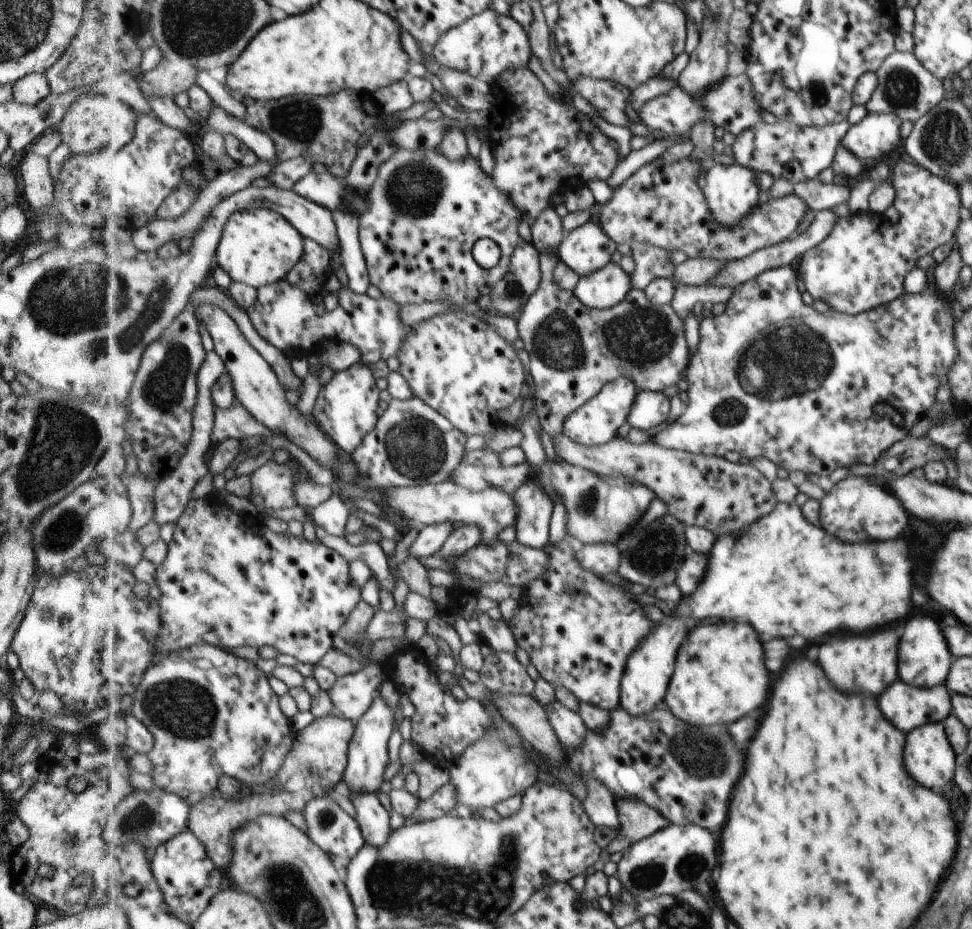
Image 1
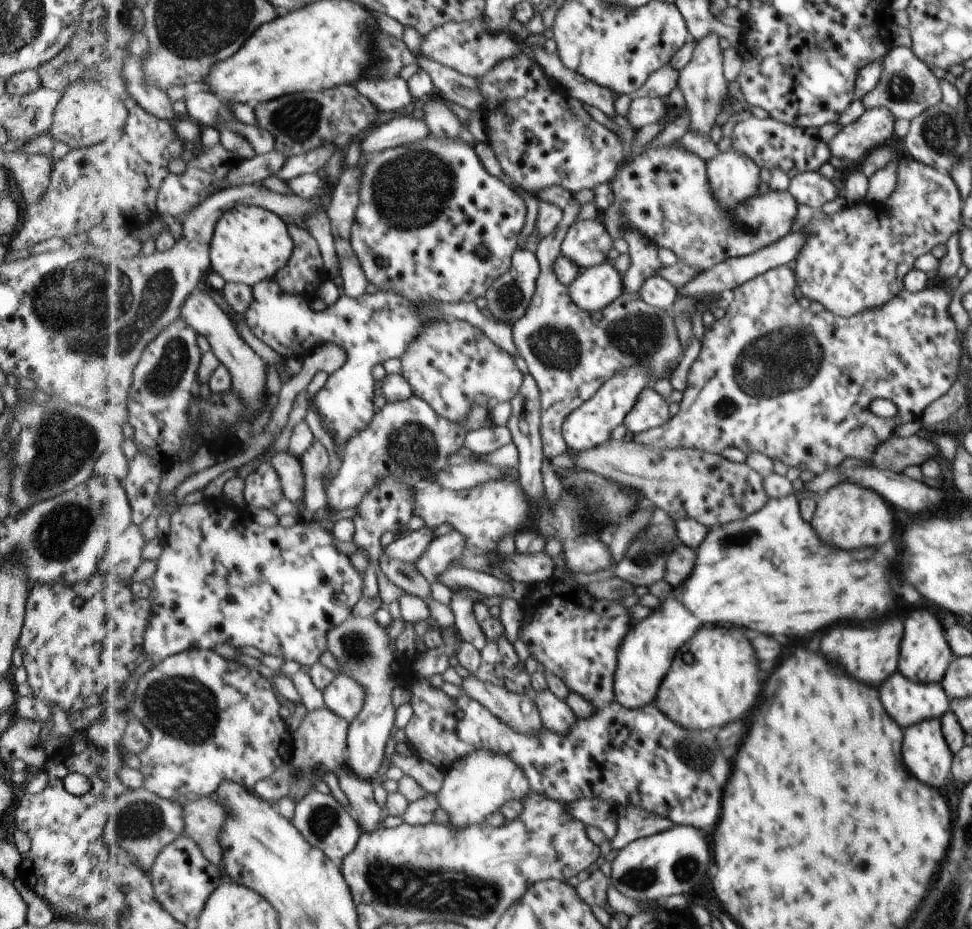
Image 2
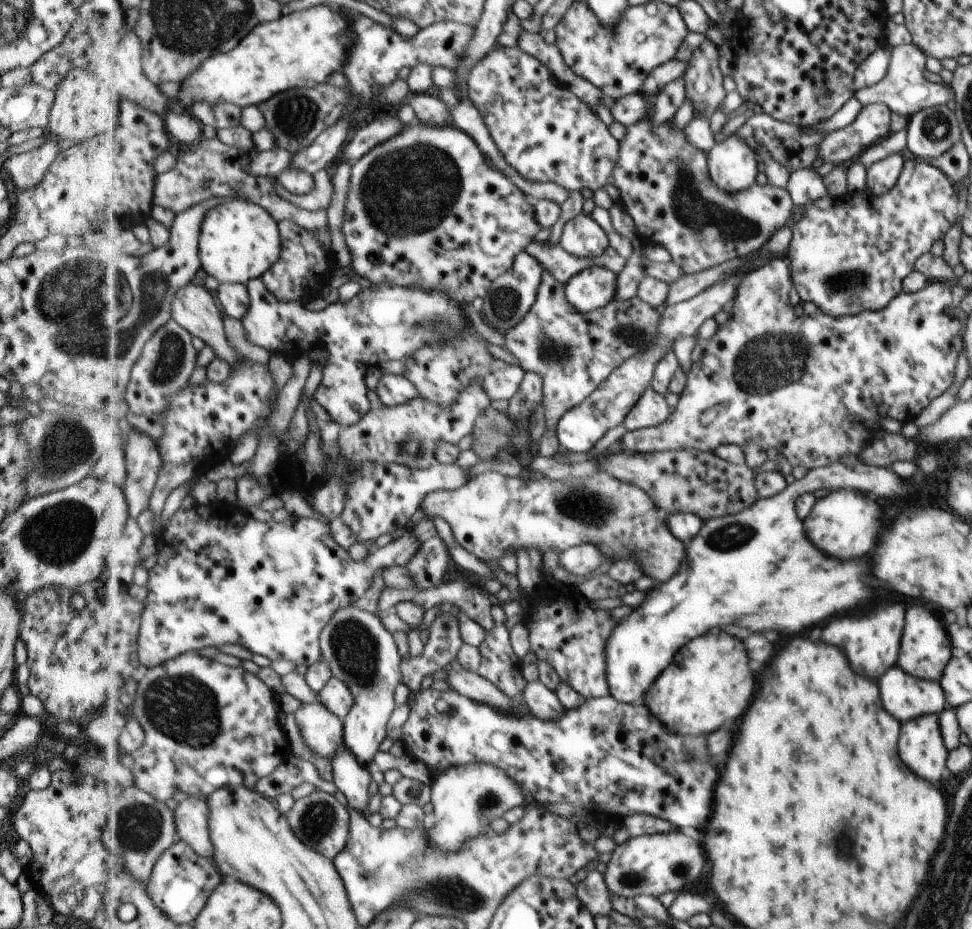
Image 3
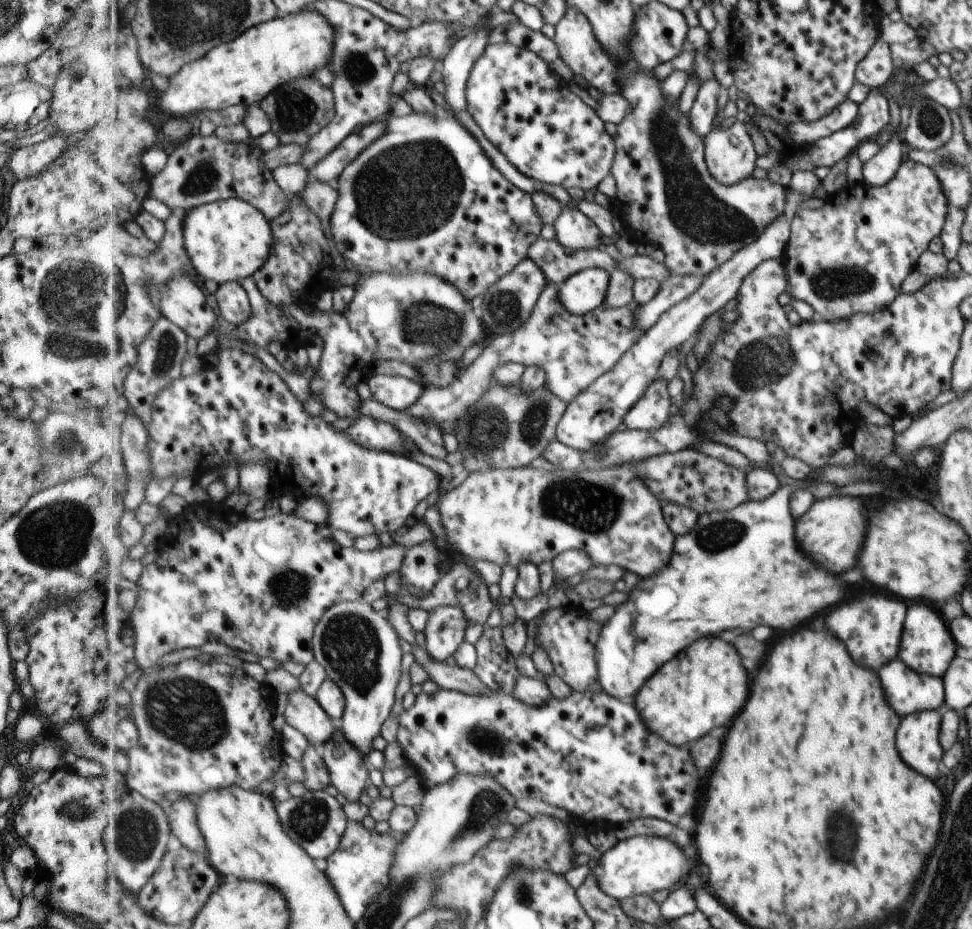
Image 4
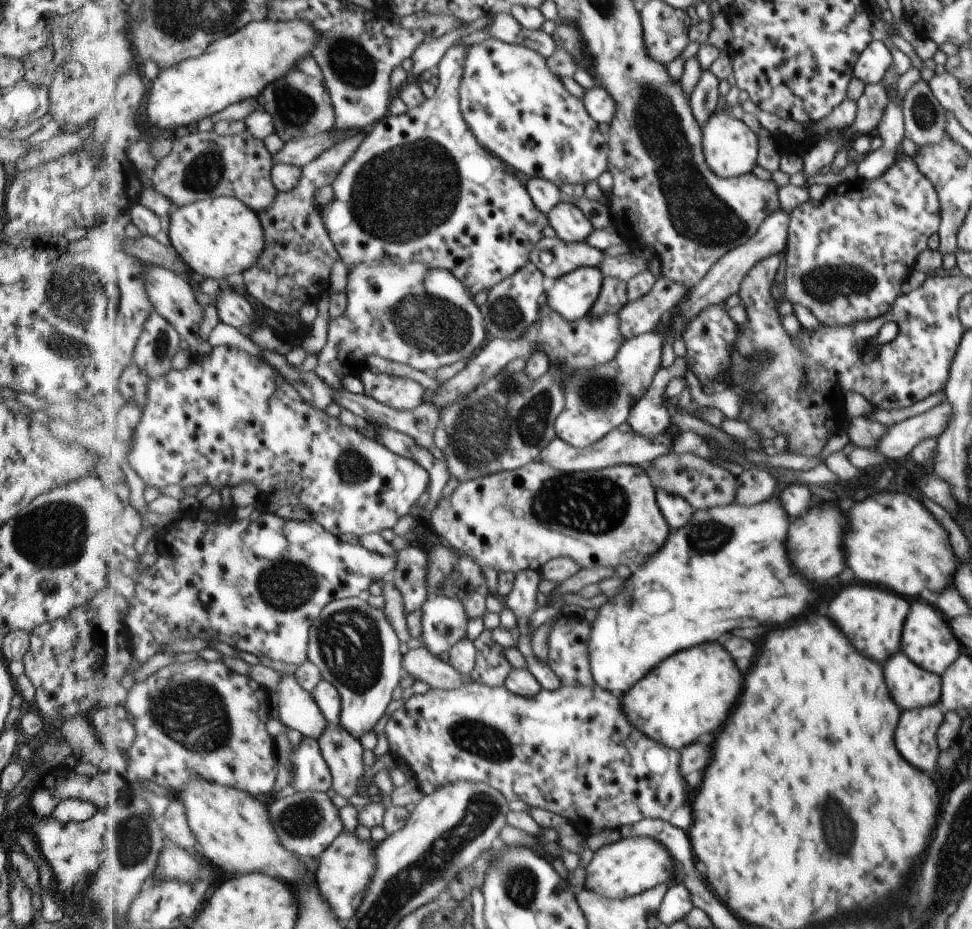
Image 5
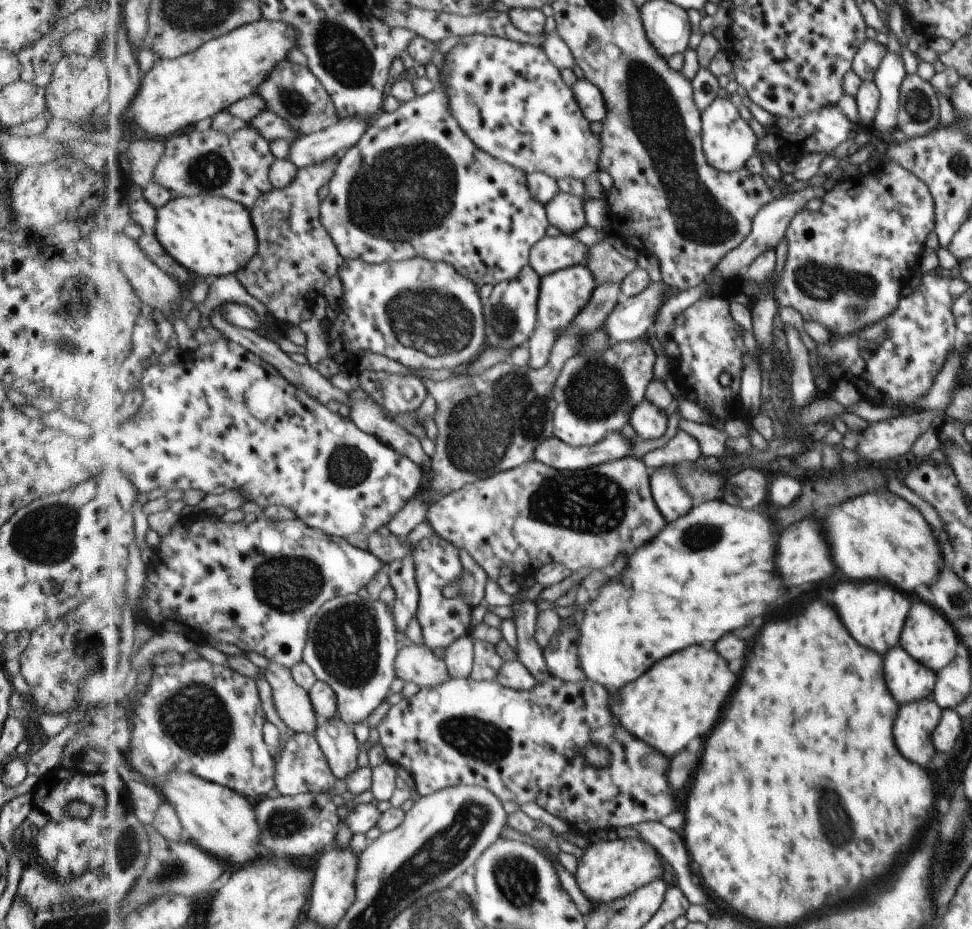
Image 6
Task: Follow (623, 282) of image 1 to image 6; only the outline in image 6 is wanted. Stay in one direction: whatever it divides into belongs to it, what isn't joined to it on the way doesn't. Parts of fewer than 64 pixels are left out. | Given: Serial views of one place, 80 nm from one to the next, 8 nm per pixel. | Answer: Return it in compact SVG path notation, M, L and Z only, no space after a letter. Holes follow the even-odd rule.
M587 264L576 265L564 270L557 270L553 274L547 274L547 276L541 278L541 291L539 292L537 306L537 327L528 341L531 352L531 368L543 368L549 362L549 356L553 351L555 340L558 340L558 335L589 304L589 300L591 300L598 284L595 280L595 274L587 267Z

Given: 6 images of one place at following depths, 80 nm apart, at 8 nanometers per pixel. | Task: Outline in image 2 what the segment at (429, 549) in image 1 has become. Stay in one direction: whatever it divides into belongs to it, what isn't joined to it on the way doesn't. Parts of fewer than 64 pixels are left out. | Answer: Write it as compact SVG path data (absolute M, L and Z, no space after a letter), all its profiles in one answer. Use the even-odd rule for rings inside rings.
M425 526L418 531L406 534L405 537L394 540L385 548L389 558L416 563L427 552L429 545L437 538L433 527Z

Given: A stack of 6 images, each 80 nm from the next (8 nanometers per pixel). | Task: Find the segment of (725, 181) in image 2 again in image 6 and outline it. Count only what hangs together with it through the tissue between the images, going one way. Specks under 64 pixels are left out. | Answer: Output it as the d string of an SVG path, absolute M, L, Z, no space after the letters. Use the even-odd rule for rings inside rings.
M720 96L702 113L702 144L707 162L722 172L741 170L747 166L749 158L757 153L757 134L749 126L745 118L741 118L739 110L733 105L729 96Z

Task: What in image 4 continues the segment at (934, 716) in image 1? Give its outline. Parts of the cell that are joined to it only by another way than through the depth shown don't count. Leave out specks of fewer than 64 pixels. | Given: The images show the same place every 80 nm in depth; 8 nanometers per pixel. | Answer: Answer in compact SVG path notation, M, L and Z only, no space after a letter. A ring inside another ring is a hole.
M898 658L885 664L877 675L879 680L883 680L887 704L891 704L891 708L895 708L901 717L944 708L940 677L916 673Z

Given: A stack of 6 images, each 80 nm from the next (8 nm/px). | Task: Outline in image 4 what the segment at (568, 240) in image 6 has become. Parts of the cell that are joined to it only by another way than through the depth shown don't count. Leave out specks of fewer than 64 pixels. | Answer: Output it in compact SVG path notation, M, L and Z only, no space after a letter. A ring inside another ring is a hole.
M539 237L530 248L528 256L544 270L549 281L560 285L583 269L602 268L613 272L621 262L621 259L615 260L602 248L571 252L557 238L545 240Z

